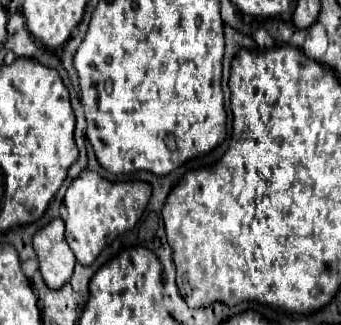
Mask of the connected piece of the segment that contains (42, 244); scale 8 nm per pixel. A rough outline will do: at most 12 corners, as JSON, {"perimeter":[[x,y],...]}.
{"perimeter":[[55,218],[33,236],[43,280],[61,288],[75,254]]}

